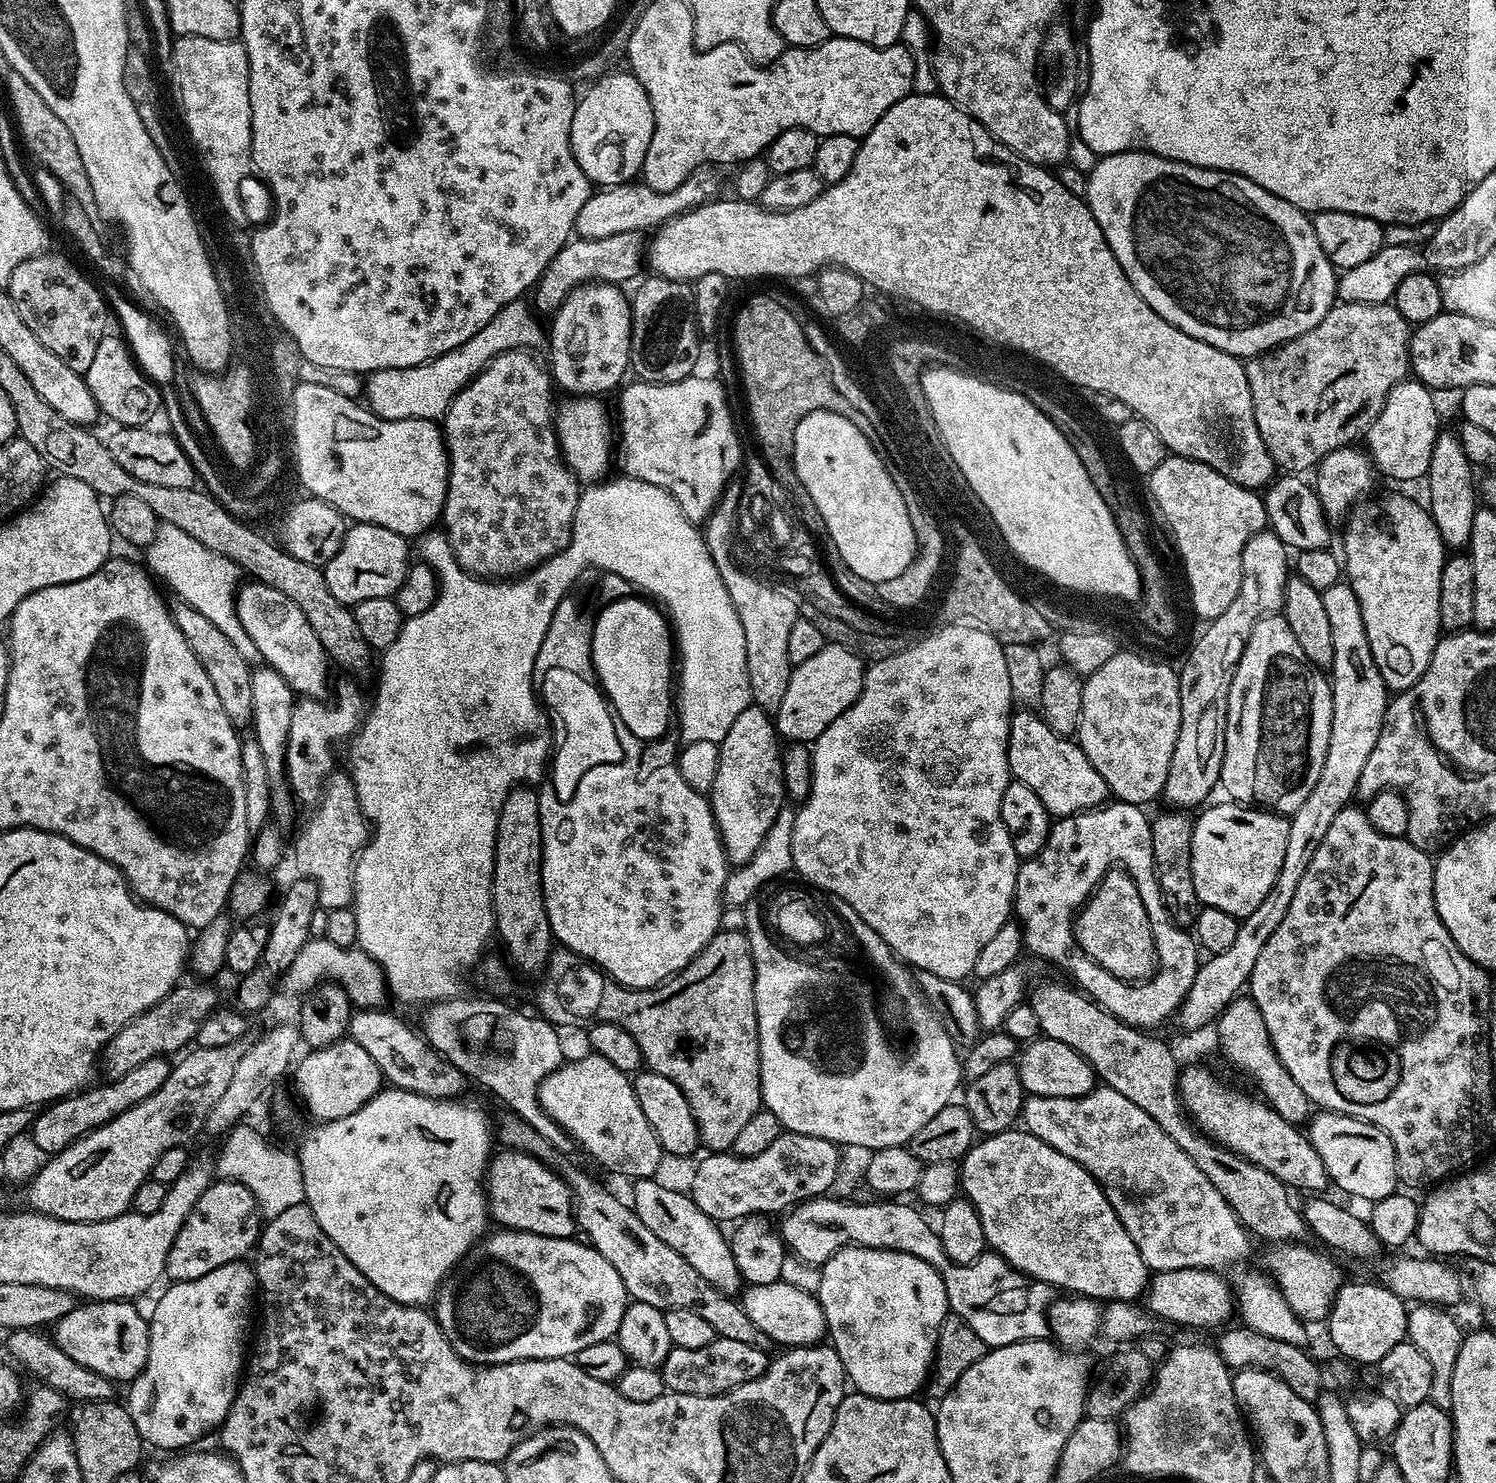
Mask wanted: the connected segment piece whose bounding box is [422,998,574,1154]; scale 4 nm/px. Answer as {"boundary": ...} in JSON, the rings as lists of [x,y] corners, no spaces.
{"boundary":[[[453,998],[450,1000],[439,1000],[436,1004],[427,1005],[424,1012],[424,1028],[422,1035],[427,1040],[428,1045],[440,1052],[458,1070],[464,1072],[465,1077],[477,1080],[484,1088],[489,1088],[502,1103],[505,1104],[507,1111],[513,1116],[522,1118],[550,1146],[554,1146],[562,1154],[568,1154],[571,1148],[574,1148],[572,1136],[554,1118],[542,1110],[538,1090],[540,1083],[548,1077],[554,1070],[558,1070],[561,1064],[565,1063],[564,1044],[560,1041],[557,1025],[551,1024],[548,1020],[539,1015],[527,1016],[524,1012],[519,1012],[516,1008],[507,1008],[505,1001],[500,998],[487,998],[488,1000],[464,1000],[465,998]]]}

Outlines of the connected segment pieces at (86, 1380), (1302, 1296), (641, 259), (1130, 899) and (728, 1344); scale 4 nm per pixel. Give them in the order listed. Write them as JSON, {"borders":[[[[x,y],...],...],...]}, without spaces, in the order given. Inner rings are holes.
{"borders":[[[[14,1328],[7,1333],[8,1352],[28,1372],[37,1376],[39,1383],[46,1388],[53,1388],[55,1392],[63,1392],[69,1401],[91,1402],[94,1400],[110,1400],[117,1394],[117,1385],[102,1374],[90,1370],[86,1366],[78,1366],[74,1358],[62,1354],[55,1341],[48,1335],[43,1336],[43,1331],[35,1328]]],[[[1308,1242],[1278,1244],[1267,1249],[1269,1252],[1265,1254],[1262,1265],[1263,1271],[1285,1296],[1290,1310],[1303,1322],[1327,1321],[1328,1311],[1331,1310],[1342,1283],[1340,1268],[1328,1257],[1331,1255],[1319,1247],[1316,1248],[1311,1248]]],[[[623,232],[597,240],[569,239],[568,243],[558,250],[558,254],[552,256],[551,262],[540,276],[540,281],[534,286],[531,303],[535,311],[540,314],[555,313],[561,302],[574,289],[593,282],[624,286],[627,285],[627,280],[635,281],[641,275],[640,264],[642,268],[646,260],[646,240],[642,237],[640,232]]],[[[1119,866],[1105,872],[1099,887],[1083,905],[1078,922],[1072,927],[1072,933],[1076,937],[1077,948],[1119,980],[1144,982],[1151,977],[1152,971],[1158,965],[1156,943],[1152,941],[1152,927],[1148,921],[1145,897],[1138,890],[1136,881]],[[1108,920],[1114,927],[1121,927],[1116,936],[1125,940],[1125,944],[1108,945]]],[[[721,1336],[714,1342],[710,1342],[710,1346],[701,1346],[698,1350],[671,1348],[659,1369],[664,1379],[665,1389],[669,1392],[717,1396],[767,1372],[770,1363],[768,1354],[765,1349],[755,1348],[746,1342],[734,1342],[734,1338]]]]}

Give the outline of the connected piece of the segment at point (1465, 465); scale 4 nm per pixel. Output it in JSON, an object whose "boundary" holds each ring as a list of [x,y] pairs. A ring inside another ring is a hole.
{"boundary":[[[1441,431],[1434,442],[1428,475],[1428,500],[1426,507],[1438,526],[1438,534],[1452,550],[1464,550],[1471,542],[1474,516],[1478,507],[1478,484],[1472,481],[1474,465],[1463,452],[1463,442],[1455,431]]]}

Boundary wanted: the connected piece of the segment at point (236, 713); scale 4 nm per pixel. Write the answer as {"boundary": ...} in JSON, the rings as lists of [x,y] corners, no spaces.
{"boundary":[[[173,595],[168,600],[168,612],[174,618],[174,626],[182,630],[182,638],[186,638],[186,646],[194,650],[194,658],[202,662],[210,683],[214,685],[214,691],[218,694],[218,702],[222,702],[222,710],[226,710],[226,718],[237,726],[248,726],[252,723],[252,711],[254,710],[254,693],[250,687],[253,665],[234,647],[234,642],[210,622],[210,618],[204,617],[199,610],[194,610],[190,602]]]}

